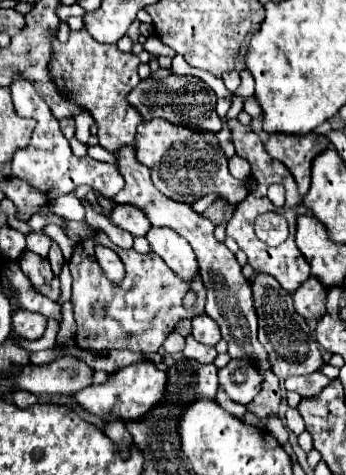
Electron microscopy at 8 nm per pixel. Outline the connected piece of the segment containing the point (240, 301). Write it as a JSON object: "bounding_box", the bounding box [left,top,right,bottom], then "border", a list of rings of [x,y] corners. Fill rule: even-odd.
{"bounding_box":[115,145,281,419],"border":[[[125,145],[125,149],[121,149],[121,153],[117,153],[117,163],[115,165],[117,165],[117,169],[121,169],[121,175],[125,179],[125,187],[115,197],[115,201],[141,207],[145,211],[145,215],[149,217],[151,225],[173,229],[177,235],[185,237],[189,241],[189,245],[193,247],[193,251],[197,255],[197,261],[199,261],[203,285],[207,289],[205,313],[221,327],[221,335],[229,343],[229,355],[233,359],[245,359],[249,355],[257,363],[257,369],[263,373],[263,377],[265,377],[263,387],[261,387],[259,395],[247,405],[247,409],[257,413],[261,419],[267,419],[269,413],[279,411],[279,403],[281,403],[279,379],[273,377],[271,363],[269,363],[269,359],[265,355],[263,345],[257,339],[257,313],[253,309],[253,291],[251,291],[249,279],[245,279],[243,273],[241,273],[241,265],[237,263],[235,255],[223,243],[219,243],[215,239],[215,235],[213,235],[215,227],[213,227],[213,223],[209,219],[205,219],[203,215],[195,213],[191,209],[191,205],[177,203],[177,201],[165,197],[153,185],[149,169],[145,169],[145,165],[137,163],[135,149],[129,149],[129,145]]]}

